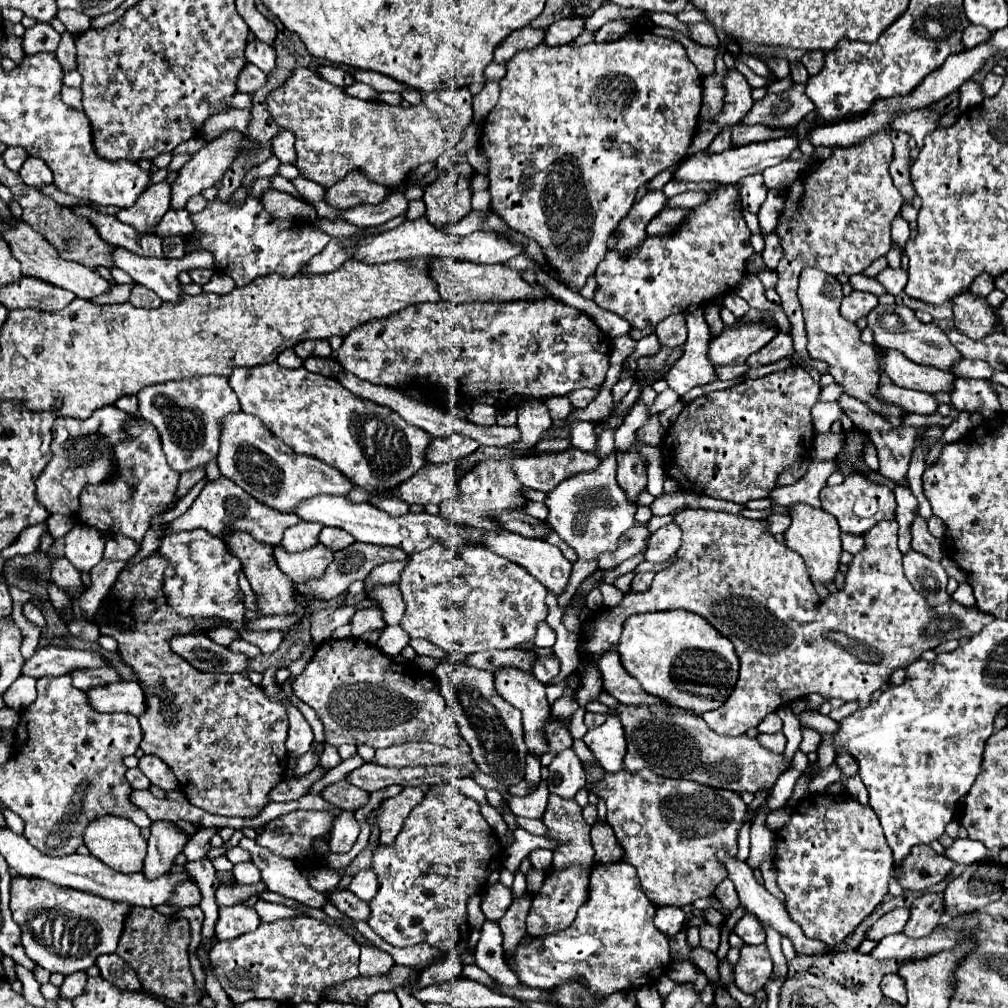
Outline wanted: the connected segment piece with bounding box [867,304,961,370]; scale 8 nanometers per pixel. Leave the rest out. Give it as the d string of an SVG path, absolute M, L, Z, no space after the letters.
M877 304L869 314L867 314L867 326L873 330L875 334L875 344L883 346L883 348L895 348L899 352L903 352L909 360L917 362L917 364L927 364L927 366L935 366L935 368L951 368L951 364L955 360L961 358L961 354L957 352L957 348L947 340L945 332L941 328L937 328L935 324L923 324L915 312L911 308L905 306L883 306Z

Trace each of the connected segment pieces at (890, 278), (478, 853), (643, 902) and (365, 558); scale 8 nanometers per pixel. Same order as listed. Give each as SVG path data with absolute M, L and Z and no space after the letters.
M885 268L885 270L881 270L881 272L875 276L875 280L877 280L889 294L897 296L897 294L903 292L903 288L905 288L905 284L907 284L907 272L905 272L903 268L899 268L899 270Z
M451 784L431 786L423 802L411 810L401 832L391 844L377 842L373 848L371 868L379 880L379 892L369 902L371 918L369 926L391 946L413 946L427 942L439 950L457 952L462 964L474 963L474 951L468 951L467 902L471 896L481 894L491 872L501 866L503 846L483 818L479 804L467 798Z
M595 864L591 870L587 904L579 908L569 930L543 938L523 936L515 946L513 956L507 958L507 966L531 988L555 988L555 984L561 984L571 976L587 980L591 992L603 992L603 996L653 984L665 974L671 962L669 938L653 924L655 910L655 904L643 896L637 872L631 864Z
M353 542L349 548L335 552L335 560L327 566L325 578L315 580L313 592L307 592L307 588L303 586L297 586L297 590L307 600L311 598L329 600L347 590L351 582L365 580L375 566L397 560L405 560L405 552L399 548L383 548L375 544Z

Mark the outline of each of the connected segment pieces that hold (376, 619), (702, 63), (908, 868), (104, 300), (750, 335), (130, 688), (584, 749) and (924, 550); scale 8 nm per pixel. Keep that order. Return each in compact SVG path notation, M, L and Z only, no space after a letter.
M365 608L365 610L357 610L355 616L351 618L351 632L355 638L359 638L365 632L371 630L383 630L387 624L383 620L383 610L379 608Z
M687 38L683 44L685 44L685 48L687 48L687 54L689 54L691 62L699 68L699 72L701 72L703 76L711 74L713 68L715 68L717 50L715 50L715 48L709 48L709 46L699 46L699 44L695 44L695 42L689 40L689 38Z
M913 846L911 852L895 866L895 878L903 890L921 892L945 880L955 868L955 862L937 854L931 846Z
M136 283L134 284L123 284L116 285L115 292L109 292L107 296L99 296L99 298L95 298L95 302L97 304L117 304L129 302L129 294L131 294L131 290L135 288Z
M743 324L743 328L725 328L709 344L709 362L713 366L745 364L751 354L763 348L777 332L763 328L763 324Z
M115 682L89 690L91 702L99 712L129 712L141 716L147 712L147 696L139 682Z
M582 739L573 740L573 747L576 749L577 756L579 759L585 763L594 763L597 762L591 750L586 746Z
M919 514L915 516L915 520L913 520L913 524L911 524L911 534L913 534L911 546L913 546L915 552L919 552L919 554L923 554L923 556L927 556L927 558L931 558L931 560L941 560L941 558L945 556L943 544L941 544L935 536L929 534L927 522L921 520Z

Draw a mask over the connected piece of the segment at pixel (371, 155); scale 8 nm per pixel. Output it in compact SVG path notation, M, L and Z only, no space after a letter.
M297 68L295 74L291 74L291 78L287 80L287 84L283 84L281 88L269 94L267 106L275 122L297 136L295 166L301 170L305 178L329 188L335 182L339 182L347 172L357 168L363 170L371 180L391 188L401 182L405 184L407 172L411 168L417 168L425 162L435 162L441 152L449 150L461 138L465 126L473 120L471 100L473 96L469 88L445 88L445 90L427 92L417 106L409 106L409 108L391 106L379 100L367 102L349 96L341 86L323 80L315 70Z

